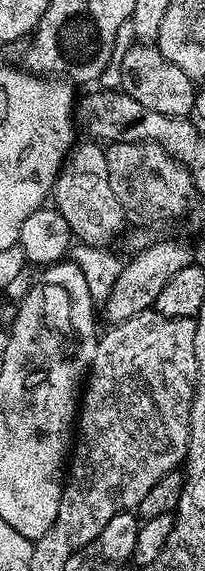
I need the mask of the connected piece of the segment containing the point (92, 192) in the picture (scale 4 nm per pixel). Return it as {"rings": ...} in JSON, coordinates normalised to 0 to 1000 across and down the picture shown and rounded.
{"rings":[[[424,245],[410,256],[385,252],[351,261],[268,310],[259,361],[298,371],[298,378],[317,378],[351,412],[410,431],[522,434],[580,408],[605,408],[600,366],[590,357],[571,357],[571,343],[551,343],[551,327],[532,322],[522,264],[498,254],[483,257],[459,247]]]}

